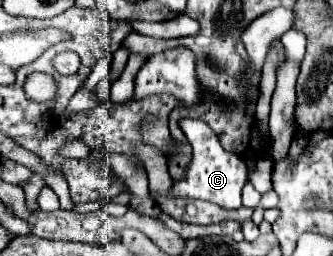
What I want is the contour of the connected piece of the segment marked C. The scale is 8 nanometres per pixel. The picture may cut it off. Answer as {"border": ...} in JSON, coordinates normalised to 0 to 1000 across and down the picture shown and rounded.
{"border":[[[550,469],[550,523],[562,531],[580,602],[574,633],[556,664],[556,688],[514,727],[514,773],[574,773],[574,781],[622,781],[640,789],[676,820],[712,820],[724,813],[724,734],[742,711],[742,648],[730,617],[712,602],[694,602],[664,578],[652,523],[610,477],[610,469]]]}

